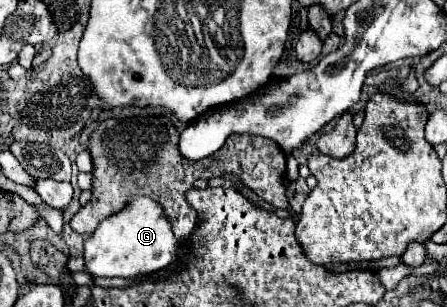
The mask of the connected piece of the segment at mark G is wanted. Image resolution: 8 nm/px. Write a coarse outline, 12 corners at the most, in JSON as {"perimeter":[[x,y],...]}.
{"perimeter":[[133,197],[85,241],[85,269],[165,269],[177,239],[163,207]]}

